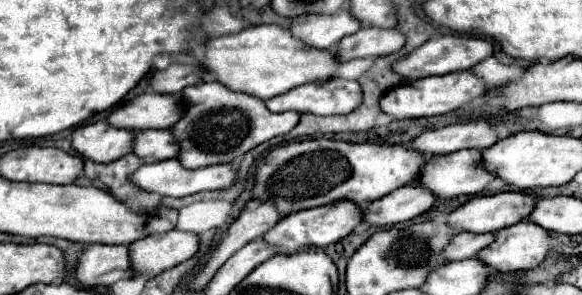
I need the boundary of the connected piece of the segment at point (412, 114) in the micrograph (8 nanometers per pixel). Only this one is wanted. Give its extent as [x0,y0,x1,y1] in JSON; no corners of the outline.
[379,69,489,119]

